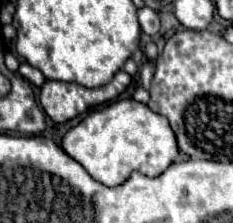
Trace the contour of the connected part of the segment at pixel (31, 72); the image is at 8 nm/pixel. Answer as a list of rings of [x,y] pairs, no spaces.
[[[22,61],[20,63],[20,69],[18,69],[18,73],[24,77],[24,79],[28,79],[30,83],[34,83],[34,85],[42,85],[46,79],[44,79],[44,75],[36,69],[36,67],[32,67],[30,63],[26,63],[26,61]]]

